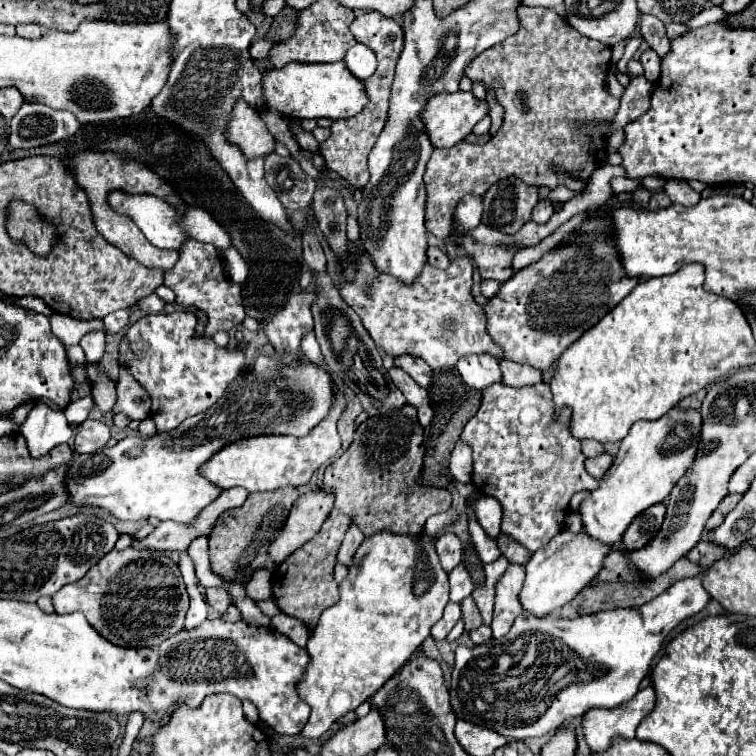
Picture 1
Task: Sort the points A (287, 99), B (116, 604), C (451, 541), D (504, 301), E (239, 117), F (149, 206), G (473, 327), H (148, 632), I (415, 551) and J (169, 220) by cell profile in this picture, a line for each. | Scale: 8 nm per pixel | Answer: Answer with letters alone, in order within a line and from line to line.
A
B H
C
D
E
F J
G
I

